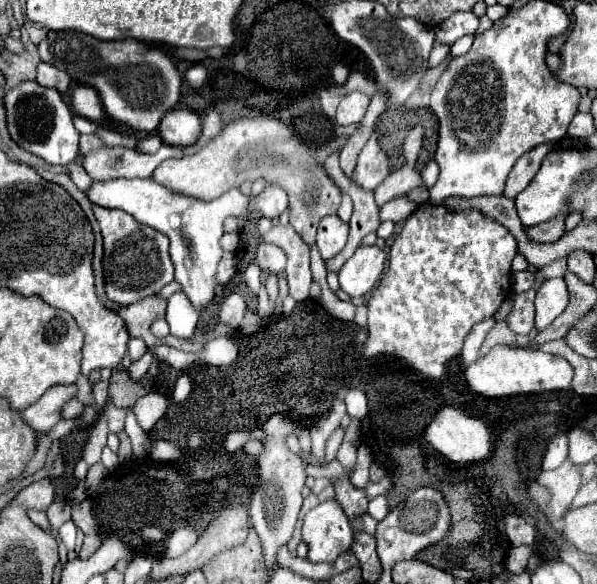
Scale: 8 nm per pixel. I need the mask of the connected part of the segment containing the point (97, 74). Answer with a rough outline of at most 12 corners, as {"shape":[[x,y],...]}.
{"shape":[[49,31],[41,61],[93,87],[109,117],[155,131],[181,93],[137,39]]}

